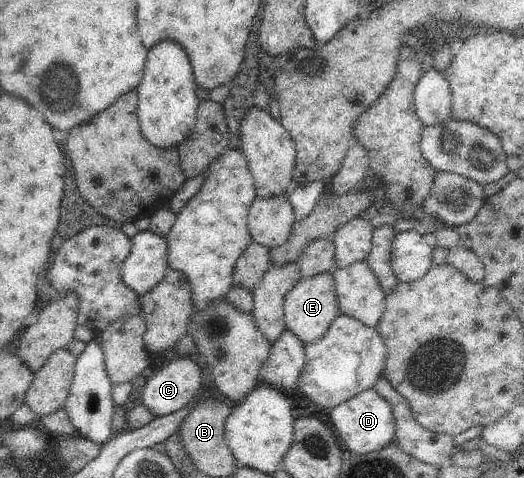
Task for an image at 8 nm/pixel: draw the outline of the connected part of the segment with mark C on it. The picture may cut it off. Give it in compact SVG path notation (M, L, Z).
M182 357L150 374L140 402L155 417L163 417L184 408L201 384L200 367L194 358Z

